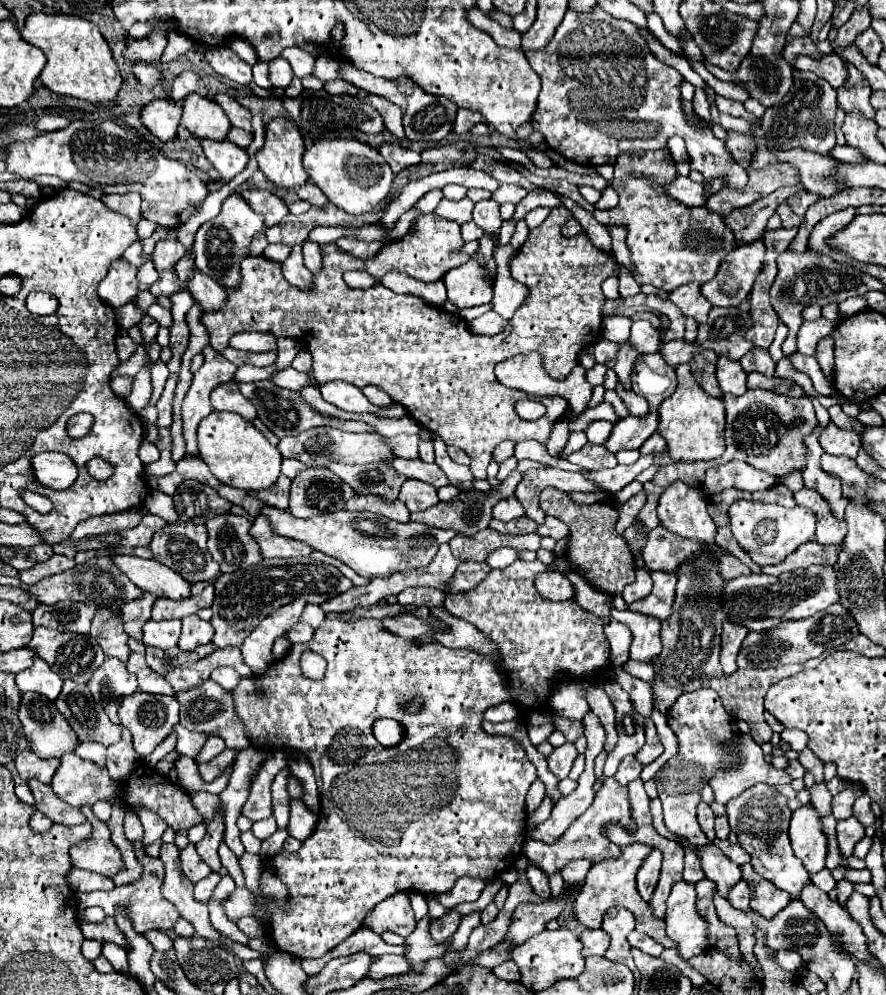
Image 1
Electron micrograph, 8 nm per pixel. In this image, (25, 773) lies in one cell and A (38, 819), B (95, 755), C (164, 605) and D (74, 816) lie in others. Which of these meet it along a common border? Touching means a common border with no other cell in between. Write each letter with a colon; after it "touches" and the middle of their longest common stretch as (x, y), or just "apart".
A: apart
B: apart
C: apart
D: touches (39, 781)

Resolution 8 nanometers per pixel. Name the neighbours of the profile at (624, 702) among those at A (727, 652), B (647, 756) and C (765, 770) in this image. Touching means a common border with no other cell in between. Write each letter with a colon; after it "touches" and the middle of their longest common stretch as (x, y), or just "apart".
A: apart
B: touches (644, 734)
C: apart

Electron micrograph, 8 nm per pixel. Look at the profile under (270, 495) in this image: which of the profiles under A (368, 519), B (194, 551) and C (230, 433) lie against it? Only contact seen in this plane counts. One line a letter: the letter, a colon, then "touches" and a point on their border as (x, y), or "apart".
A: touches (276, 506)
B: apart
C: touches (268, 488)

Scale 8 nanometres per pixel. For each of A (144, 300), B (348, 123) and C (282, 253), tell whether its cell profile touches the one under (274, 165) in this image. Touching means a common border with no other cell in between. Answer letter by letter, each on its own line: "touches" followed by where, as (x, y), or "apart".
A: apart
B: touches (297, 127)
C: apart

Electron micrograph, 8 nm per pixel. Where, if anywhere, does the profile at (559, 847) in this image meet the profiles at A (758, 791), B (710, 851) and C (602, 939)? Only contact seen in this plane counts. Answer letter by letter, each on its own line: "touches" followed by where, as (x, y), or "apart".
A: apart
B: apart
C: apart

